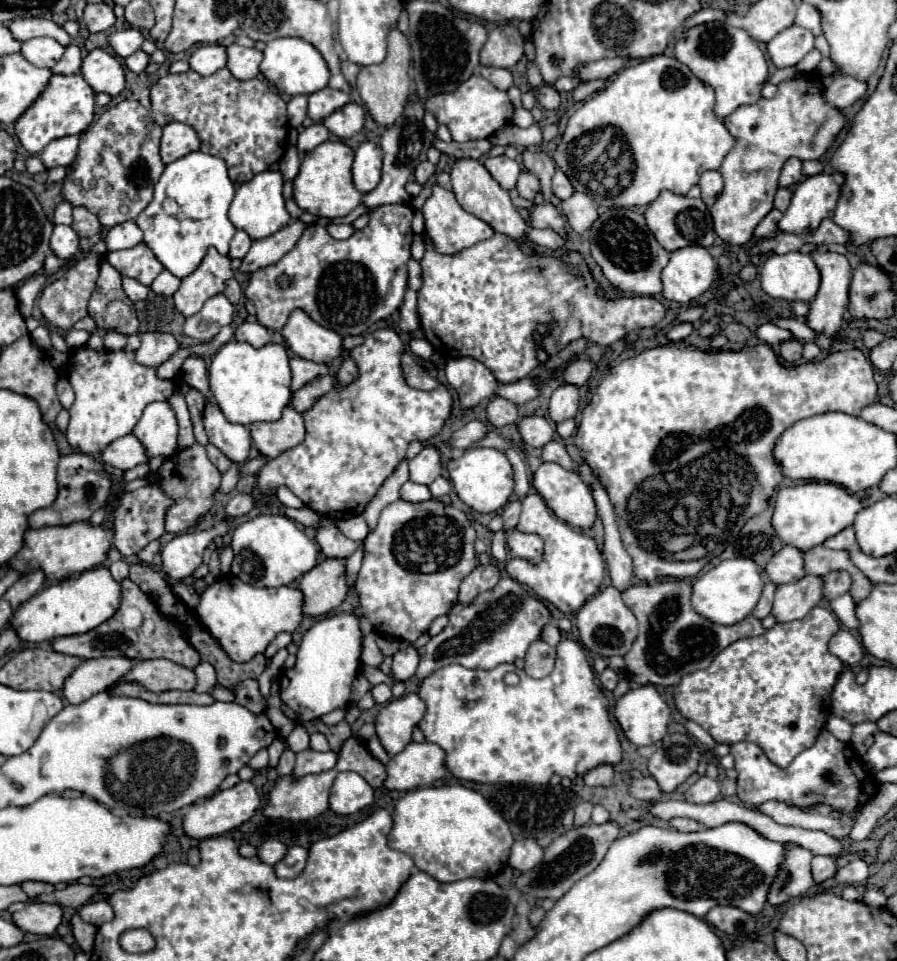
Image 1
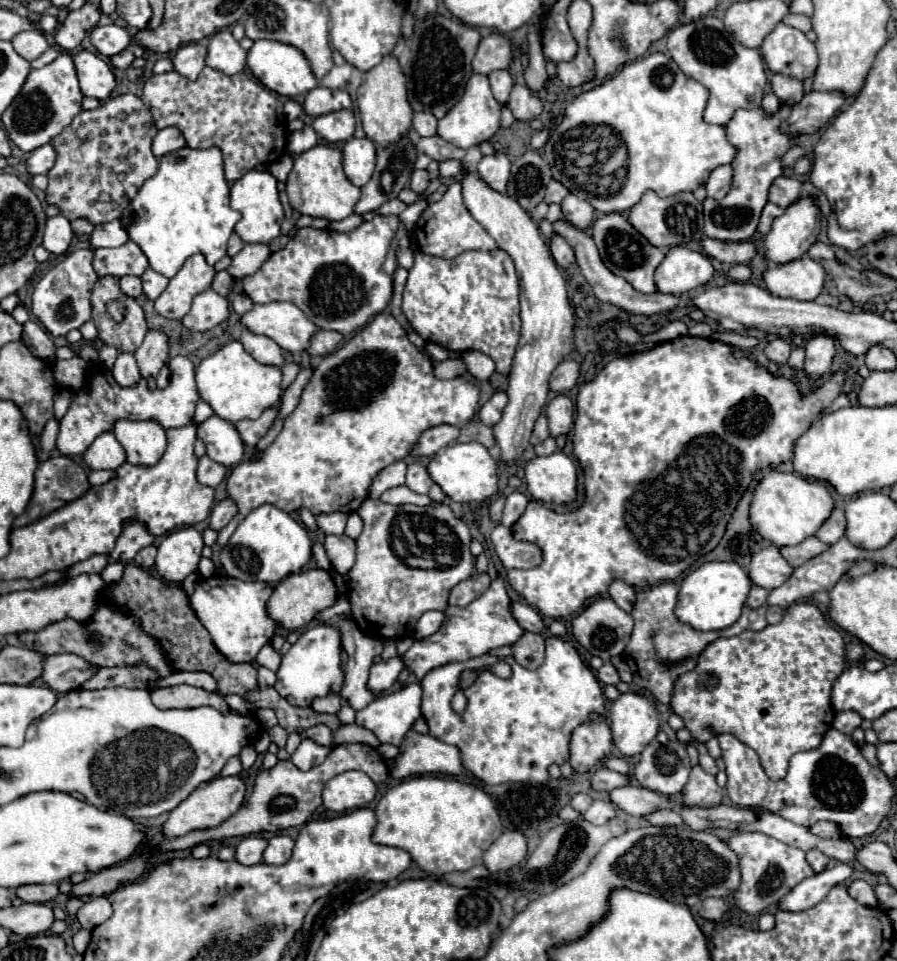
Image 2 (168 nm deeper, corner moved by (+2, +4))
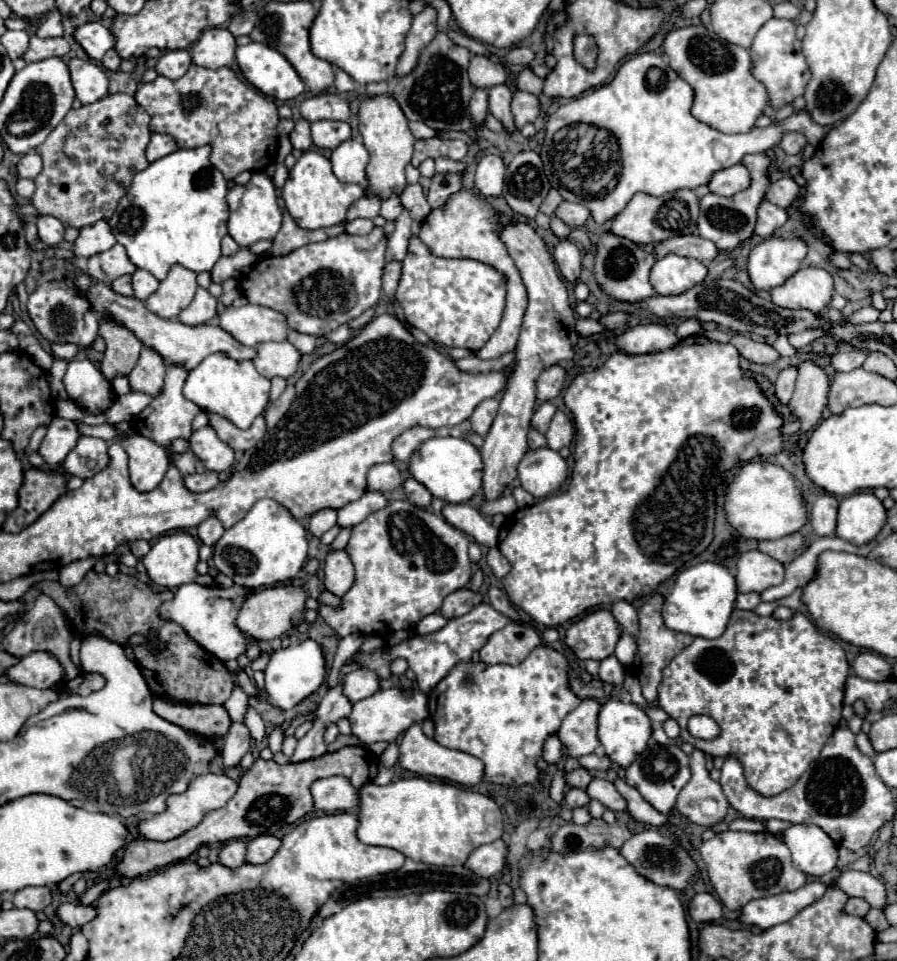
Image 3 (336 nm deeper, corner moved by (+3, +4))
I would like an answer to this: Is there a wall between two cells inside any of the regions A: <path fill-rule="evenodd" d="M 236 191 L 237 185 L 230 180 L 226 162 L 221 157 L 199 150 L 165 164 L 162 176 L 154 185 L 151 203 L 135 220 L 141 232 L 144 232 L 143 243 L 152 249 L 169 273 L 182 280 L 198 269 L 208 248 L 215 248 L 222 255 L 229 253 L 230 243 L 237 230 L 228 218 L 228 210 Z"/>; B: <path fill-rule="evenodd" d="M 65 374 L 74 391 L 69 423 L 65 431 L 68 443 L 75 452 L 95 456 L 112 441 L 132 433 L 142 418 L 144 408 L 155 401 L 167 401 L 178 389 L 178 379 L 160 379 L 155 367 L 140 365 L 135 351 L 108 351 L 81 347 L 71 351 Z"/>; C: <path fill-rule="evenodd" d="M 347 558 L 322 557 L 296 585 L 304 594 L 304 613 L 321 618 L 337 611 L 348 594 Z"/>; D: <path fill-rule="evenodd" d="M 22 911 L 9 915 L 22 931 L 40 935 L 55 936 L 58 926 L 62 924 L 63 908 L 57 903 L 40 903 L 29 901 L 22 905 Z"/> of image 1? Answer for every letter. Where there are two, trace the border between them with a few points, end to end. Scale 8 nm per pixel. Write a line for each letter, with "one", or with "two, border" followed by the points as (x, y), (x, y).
A: one
B: one
C: one
D: one

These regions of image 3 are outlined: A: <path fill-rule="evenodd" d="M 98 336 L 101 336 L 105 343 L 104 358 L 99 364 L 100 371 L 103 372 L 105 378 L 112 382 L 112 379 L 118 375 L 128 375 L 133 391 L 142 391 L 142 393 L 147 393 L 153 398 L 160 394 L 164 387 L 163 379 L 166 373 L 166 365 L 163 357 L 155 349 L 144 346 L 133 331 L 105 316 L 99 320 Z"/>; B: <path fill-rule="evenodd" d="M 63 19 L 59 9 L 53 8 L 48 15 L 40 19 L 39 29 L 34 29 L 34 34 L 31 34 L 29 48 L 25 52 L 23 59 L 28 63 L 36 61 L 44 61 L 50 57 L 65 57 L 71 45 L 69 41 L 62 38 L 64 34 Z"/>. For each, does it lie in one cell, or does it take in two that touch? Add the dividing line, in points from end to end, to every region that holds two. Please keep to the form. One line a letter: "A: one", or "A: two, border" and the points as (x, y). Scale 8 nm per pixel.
A: two, border (143, 345), (136, 362), (128, 374)
B: two, border (33, 34), (41, 37), (58, 36), (61, 38)

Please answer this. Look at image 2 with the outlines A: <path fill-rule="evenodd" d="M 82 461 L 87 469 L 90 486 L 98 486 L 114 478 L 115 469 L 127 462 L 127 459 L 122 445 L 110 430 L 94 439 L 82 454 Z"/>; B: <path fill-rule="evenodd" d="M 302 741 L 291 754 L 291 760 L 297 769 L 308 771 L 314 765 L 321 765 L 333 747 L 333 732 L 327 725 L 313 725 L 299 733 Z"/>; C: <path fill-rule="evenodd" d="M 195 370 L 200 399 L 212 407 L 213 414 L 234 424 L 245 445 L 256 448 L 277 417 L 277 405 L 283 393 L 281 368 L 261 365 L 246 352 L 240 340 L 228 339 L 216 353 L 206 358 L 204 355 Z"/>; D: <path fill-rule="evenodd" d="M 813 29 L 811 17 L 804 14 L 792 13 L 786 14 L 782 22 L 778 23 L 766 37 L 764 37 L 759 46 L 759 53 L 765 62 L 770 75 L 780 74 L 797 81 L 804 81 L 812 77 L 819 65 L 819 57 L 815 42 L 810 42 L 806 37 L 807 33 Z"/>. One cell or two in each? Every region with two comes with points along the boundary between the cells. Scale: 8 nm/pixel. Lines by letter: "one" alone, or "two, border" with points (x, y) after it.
A: two, border (87, 469), (108, 469), (114, 471)
B: two, border (302, 738), (310, 738), (320, 744), (331, 747)
C: two, border (276, 408), (269, 406), (257, 418), (238, 420), (234, 424)
D: two, border (781, 22), (793, 26), (805, 34)

